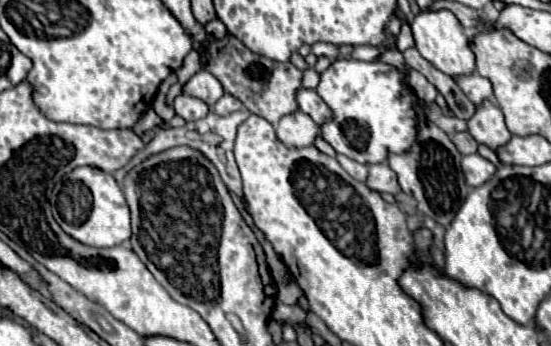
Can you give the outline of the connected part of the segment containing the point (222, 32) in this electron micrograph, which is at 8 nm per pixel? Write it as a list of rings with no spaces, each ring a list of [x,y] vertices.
[[[219,19],[209,21],[209,23],[205,25],[205,31],[207,31],[211,37],[215,37],[215,39],[221,39],[221,37],[227,35],[227,29],[225,29],[225,25],[223,25]]]

